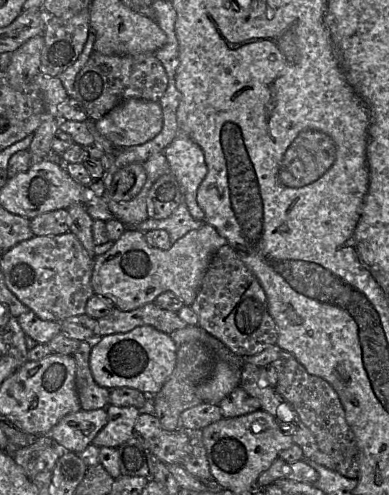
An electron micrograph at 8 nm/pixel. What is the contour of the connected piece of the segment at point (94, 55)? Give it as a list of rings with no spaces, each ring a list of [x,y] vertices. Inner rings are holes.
[[[93,51],[76,75],[73,98],[82,103],[89,119],[97,121],[127,99],[158,102],[167,89],[167,82],[165,69],[154,53],[119,56]]]

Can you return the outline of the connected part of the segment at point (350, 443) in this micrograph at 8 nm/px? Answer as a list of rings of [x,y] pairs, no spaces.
[[[287,351],[271,363],[278,375],[275,390],[295,410],[300,420],[314,435],[319,450],[336,463],[339,474],[356,479],[359,476],[359,450],[355,436],[347,423],[345,411],[334,388],[323,378],[312,375]]]

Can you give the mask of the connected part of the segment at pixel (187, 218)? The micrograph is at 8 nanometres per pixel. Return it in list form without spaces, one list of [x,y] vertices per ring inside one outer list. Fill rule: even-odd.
[[[182,195],[179,206],[170,216],[163,219],[149,217],[135,228],[144,233],[149,230],[164,229],[168,232],[170,241],[174,243],[187,232],[203,226],[204,223],[204,220],[201,221],[192,217],[186,205],[185,198]]]

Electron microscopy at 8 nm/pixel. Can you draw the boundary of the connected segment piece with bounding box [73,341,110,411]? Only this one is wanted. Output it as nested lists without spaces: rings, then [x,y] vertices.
[[[81,341],[73,354],[76,363],[76,392],[83,411],[106,409],[109,405],[110,390],[99,386],[90,369],[92,343]]]

